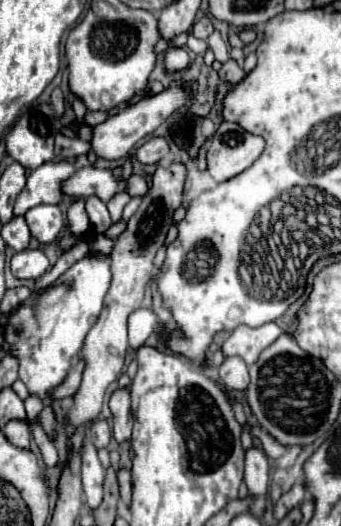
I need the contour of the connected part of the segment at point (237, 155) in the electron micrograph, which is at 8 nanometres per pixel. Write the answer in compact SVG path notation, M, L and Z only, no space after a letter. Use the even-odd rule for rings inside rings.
M224 121L208 147L208 171L220 183L248 169L264 151L264 139Z

